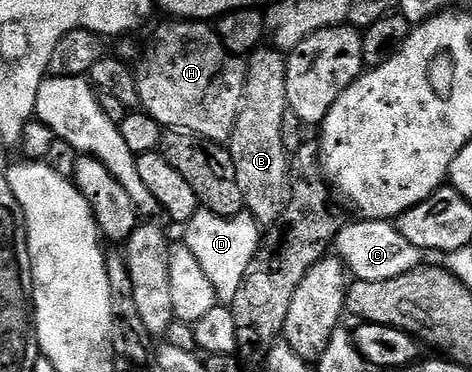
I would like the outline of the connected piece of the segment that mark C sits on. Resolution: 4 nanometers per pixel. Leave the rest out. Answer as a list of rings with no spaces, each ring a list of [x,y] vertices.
[[[356,219],[353,225],[345,224],[336,237],[334,249],[349,274],[357,281],[398,279],[398,275],[406,275],[419,269],[422,264],[422,250],[414,247],[414,243],[406,239],[406,235],[397,231],[391,220]]]

